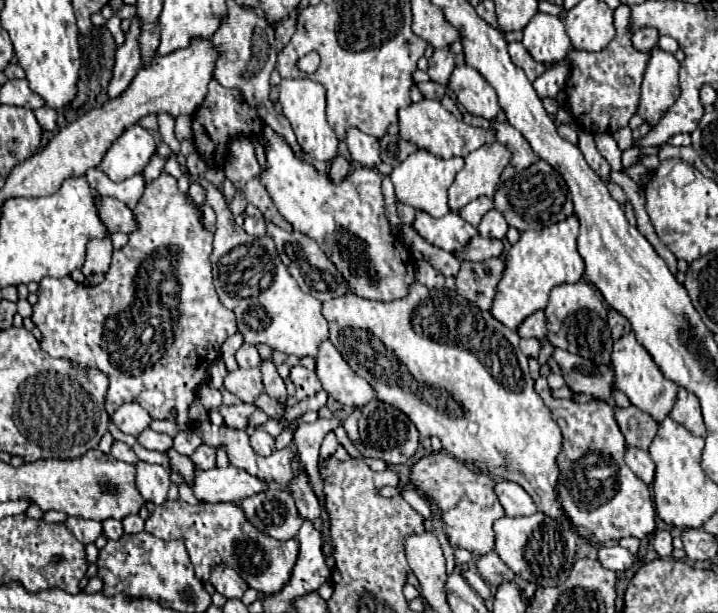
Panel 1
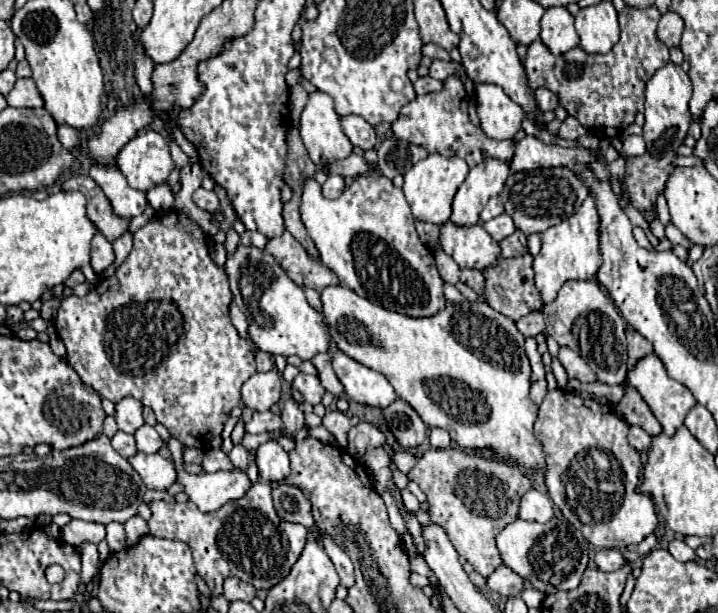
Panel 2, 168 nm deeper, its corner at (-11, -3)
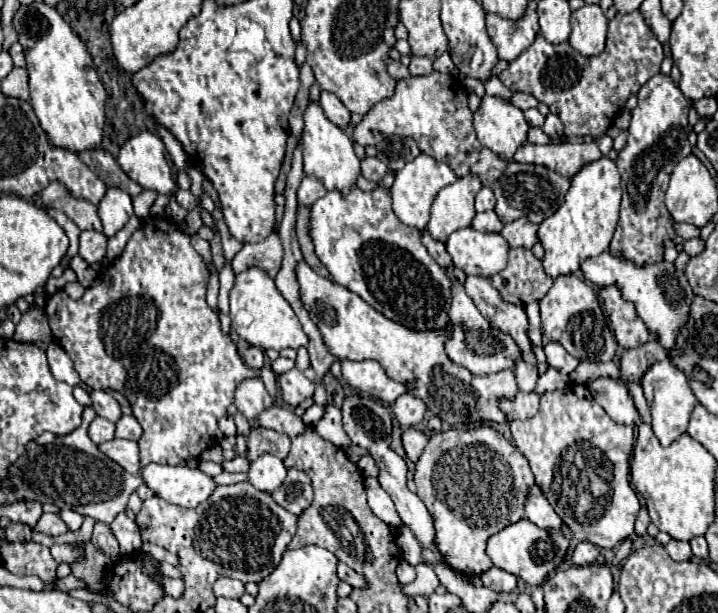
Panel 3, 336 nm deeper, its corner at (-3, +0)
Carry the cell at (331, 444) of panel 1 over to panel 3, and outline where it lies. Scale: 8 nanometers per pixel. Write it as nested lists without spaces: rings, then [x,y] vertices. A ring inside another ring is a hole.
[[[312,405],[306,409],[304,415],[302,415],[302,421],[308,425],[308,427],[314,427],[326,413],[326,407],[318,407],[318,405]]]

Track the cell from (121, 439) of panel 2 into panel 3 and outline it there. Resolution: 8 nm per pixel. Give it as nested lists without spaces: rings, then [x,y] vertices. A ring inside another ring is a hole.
[[[96,417],[88,429],[90,433],[90,439],[96,443],[96,445],[102,445],[106,441],[112,441],[114,435],[116,435],[116,425],[110,423],[108,419],[104,417]]]

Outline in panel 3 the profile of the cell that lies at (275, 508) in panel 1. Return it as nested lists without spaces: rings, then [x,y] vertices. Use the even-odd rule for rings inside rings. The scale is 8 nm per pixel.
[[[288,469],[284,483],[272,493],[272,499],[286,511],[300,515],[312,503],[312,485],[304,471]]]

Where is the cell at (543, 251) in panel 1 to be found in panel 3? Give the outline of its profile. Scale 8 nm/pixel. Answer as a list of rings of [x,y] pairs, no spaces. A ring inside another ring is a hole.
[[[602,157],[588,167],[582,167],[580,173],[572,177],[572,185],[562,207],[548,219],[540,223],[538,239],[544,247],[542,265],[546,275],[552,279],[560,275],[578,273],[580,265],[590,259],[598,257],[602,251],[608,249],[612,241],[614,227],[618,223],[618,209],[620,209],[620,175],[616,171],[614,161]]]

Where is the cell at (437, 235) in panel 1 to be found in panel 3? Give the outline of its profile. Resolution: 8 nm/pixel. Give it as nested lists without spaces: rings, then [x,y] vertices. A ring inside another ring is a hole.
[[[472,227],[460,229],[446,239],[446,251],[450,253],[454,267],[466,275],[492,277],[506,267],[508,243],[498,233],[480,233]]]

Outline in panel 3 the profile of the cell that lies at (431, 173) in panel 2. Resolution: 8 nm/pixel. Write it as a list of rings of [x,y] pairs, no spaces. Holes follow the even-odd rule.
[[[420,153],[414,161],[406,163],[404,169],[400,169],[396,173],[396,179],[394,179],[394,185],[390,187],[390,193],[392,193],[392,207],[394,207],[394,213],[396,217],[406,223],[406,225],[412,225],[416,229],[424,229],[430,221],[430,207],[438,195],[438,191],[450,183],[454,183],[458,177],[454,175],[454,171],[446,165],[446,163],[438,163],[434,161],[430,155],[424,155]]]

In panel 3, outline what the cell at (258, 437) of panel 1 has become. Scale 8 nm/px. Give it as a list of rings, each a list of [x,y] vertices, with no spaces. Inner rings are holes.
[[[264,453],[250,463],[248,479],[260,491],[266,491],[266,493],[276,491],[276,487],[280,487],[280,483],[284,481],[284,477],[286,477],[286,467],[282,459],[272,453]]]

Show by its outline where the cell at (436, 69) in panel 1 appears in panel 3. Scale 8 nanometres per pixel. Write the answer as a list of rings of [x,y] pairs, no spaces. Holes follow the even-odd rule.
[[[412,57],[412,63],[408,69],[412,75],[428,75],[434,71],[432,59],[428,59],[428,57]]]

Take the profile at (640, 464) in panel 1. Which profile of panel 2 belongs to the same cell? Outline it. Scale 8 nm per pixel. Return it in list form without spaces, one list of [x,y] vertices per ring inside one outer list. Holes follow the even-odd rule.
[[[630,426],[628,430],[628,442],[638,450],[638,452],[648,452],[650,446],[650,434],[642,430],[640,426]]]

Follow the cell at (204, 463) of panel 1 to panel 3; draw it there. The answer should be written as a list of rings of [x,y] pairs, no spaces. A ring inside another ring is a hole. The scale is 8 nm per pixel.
[[[252,431],[248,449],[246,449],[246,459],[252,461],[266,451],[284,459],[290,451],[290,437],[284,433],[278,433],[278,431]]]

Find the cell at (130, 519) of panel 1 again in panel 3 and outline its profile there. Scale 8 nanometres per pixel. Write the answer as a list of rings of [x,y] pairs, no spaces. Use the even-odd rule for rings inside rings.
[[[120,513],[112,523],[110,523],[110,529],[112,533],[116,535],[118,543],[120,543],[120,555],[134,555],[140,551],[140,531],[138,531],[138,525],[128,519],[126,513]]]

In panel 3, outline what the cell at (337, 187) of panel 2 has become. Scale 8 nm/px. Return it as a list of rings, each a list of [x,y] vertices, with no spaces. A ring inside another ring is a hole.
[[[304,177],[302,183],[300,183],[300,187],[298,187],[298,201],[300,201],[302,205],[310,207],[310,205],[312,205],[316,199],[320,199],[324,193],[326,193],[326,189],[324,189],[324,185],[322,185],[320,181],[310,179],[310,177]]]

